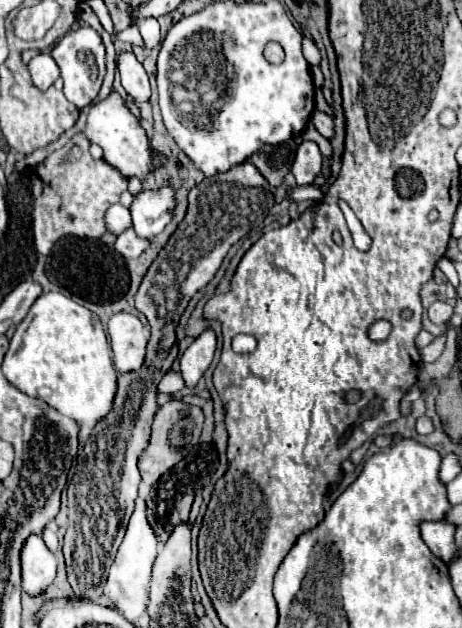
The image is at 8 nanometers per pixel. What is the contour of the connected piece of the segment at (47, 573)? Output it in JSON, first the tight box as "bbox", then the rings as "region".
{"bbox":[20,535,56,595],"region":[[[30,535],[20,553],[20,573],[22,573],[22,589],[30,595],[42,593],[56,575],[56,557],[46,547],[40,535]]]}

